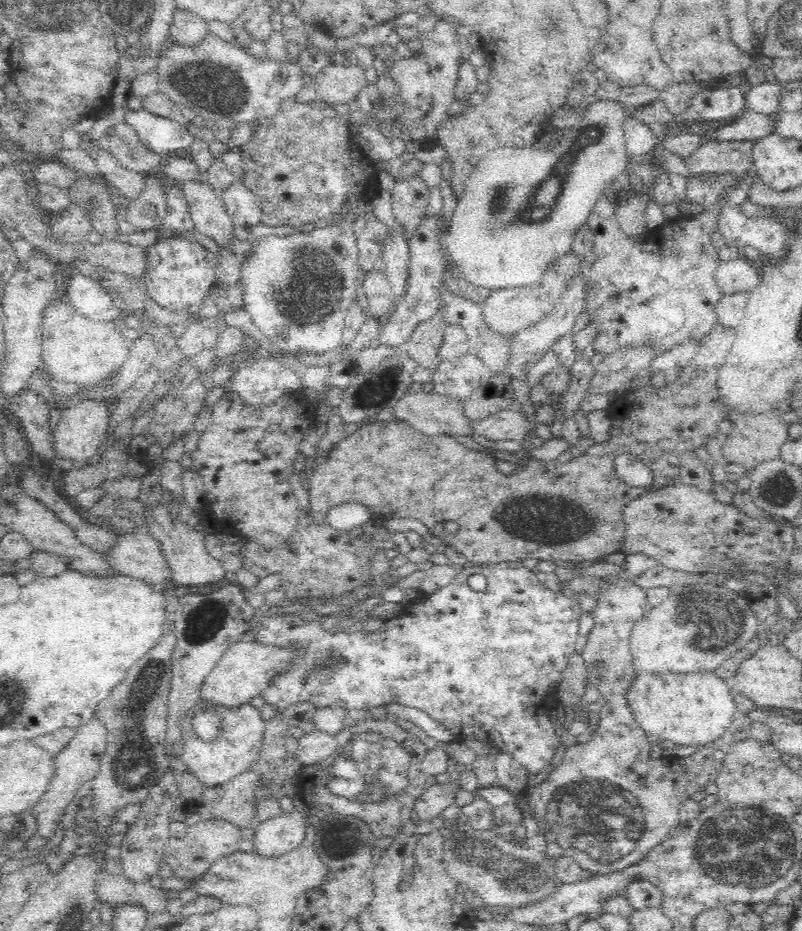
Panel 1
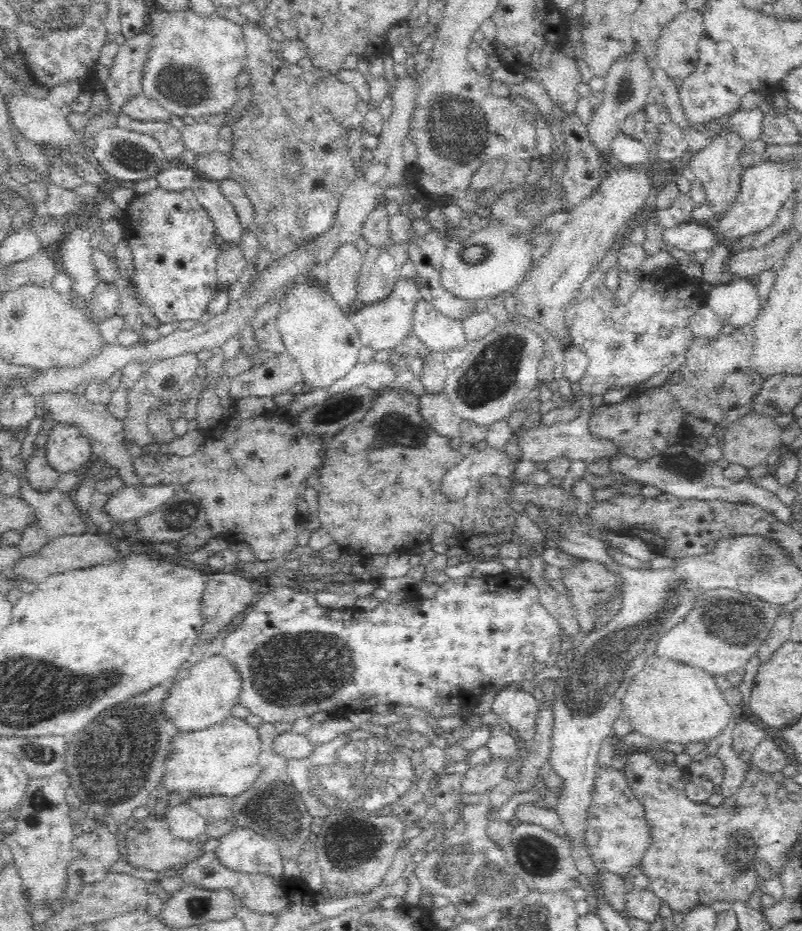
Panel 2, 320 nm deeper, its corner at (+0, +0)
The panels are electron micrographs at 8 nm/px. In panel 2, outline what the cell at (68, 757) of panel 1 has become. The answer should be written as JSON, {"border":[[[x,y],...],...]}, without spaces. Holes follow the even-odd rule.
{"border":[[[65,769],[52,772],[50,776],[33,777],[19,806],[20,815],[15,820],[14,832],[3,838],[10,847],[16,872],[21,876],[21,885],[29,890],[33,904],[49,900],[56,907],[66,886],[66,868],[70,864],[75,837],[74,812],[66,801],[71,784],[71,776]]]}

